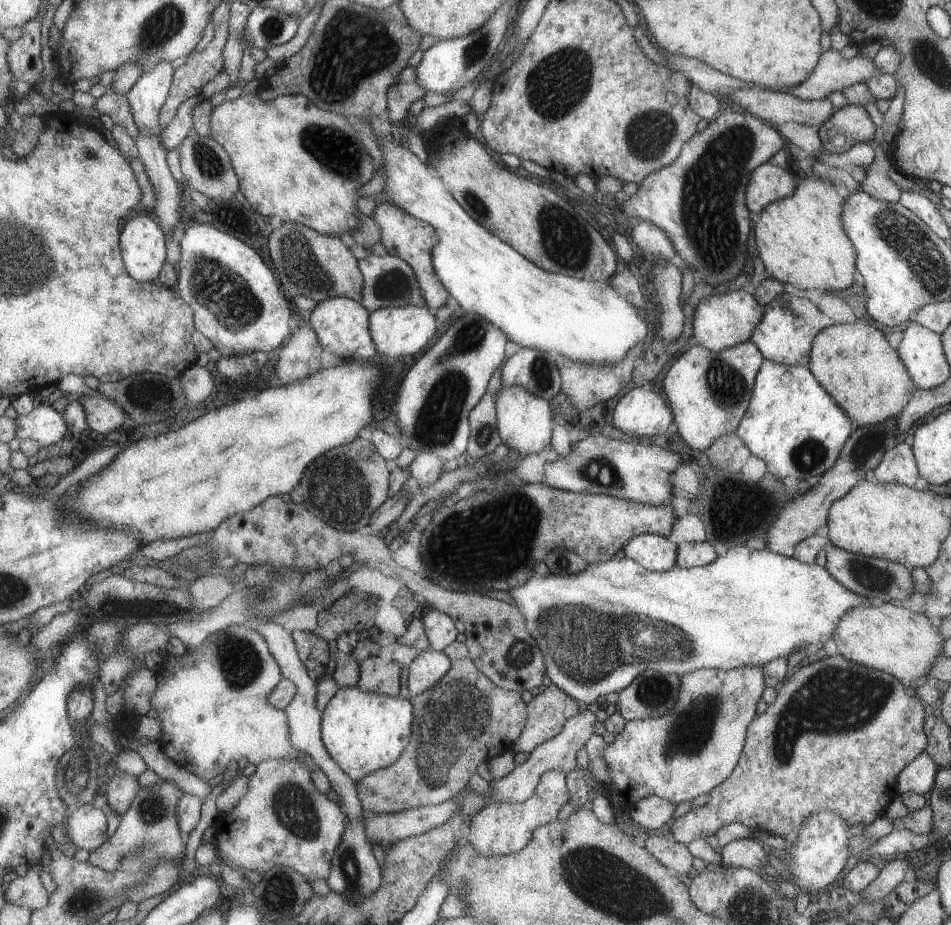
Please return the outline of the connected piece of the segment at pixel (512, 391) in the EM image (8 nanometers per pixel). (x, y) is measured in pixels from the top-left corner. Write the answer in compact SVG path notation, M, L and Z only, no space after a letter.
M520 386L505 387L496 394L496 425L500 442L518 452L520 457L539 454L549 444L551 436L551 408L545 399L537 398Z

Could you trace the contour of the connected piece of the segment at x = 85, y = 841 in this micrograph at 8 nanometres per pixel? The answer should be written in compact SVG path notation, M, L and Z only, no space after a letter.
M93 803L83 805L67 820L67 836L76 848L90 852L97 850L108 836L108 818L104 809L97 809Z

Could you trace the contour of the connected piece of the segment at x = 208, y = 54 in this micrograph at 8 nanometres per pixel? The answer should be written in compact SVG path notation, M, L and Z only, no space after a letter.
M219 3L215 7L214 13L211 14L211 24L213 25L213 37L203 50L199 53L188 55L185 60L178 61L174 66L174 73L168 88L165 102L161 105L158 112L158 124L161 128L170 124L177 112L177 108L186 98L192 97L200 93L200 88L206 82L209 82L223 68L223 60L221 60L221 50L227 38L227 4Z

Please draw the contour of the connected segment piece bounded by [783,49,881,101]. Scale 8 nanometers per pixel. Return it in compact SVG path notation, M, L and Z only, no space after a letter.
M829 49L821 55L820 61L805 81L793 89L783 91L804 101L826 97L830 92L846 89L866 78L881 74L871 59L856 54L845 59L839 51Z

